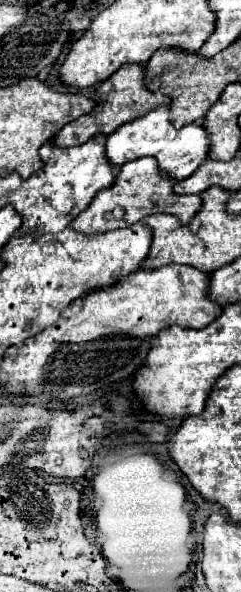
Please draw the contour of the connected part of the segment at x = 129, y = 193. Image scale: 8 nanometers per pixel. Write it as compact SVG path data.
M138 158L134 162L128 162L120 168L120 174L116 176L114 184L108 190L100 190L96 194L96 198L90 202L90 206L86 210L82 210L78 214L76 220L70 222L72 230L80 232L80 234L100 234L106 232L108 220L106 214L110 214L114 208L122 208L124 210L124 224L132 226L136 222L140 222L144 216L150 214L172 214L180 220L180 224L188 224L188 220L200 210L200 198L198 196L178 196L172 192L174 180L170 178L162 178L158 168L156 168L156 160L154 158Z

